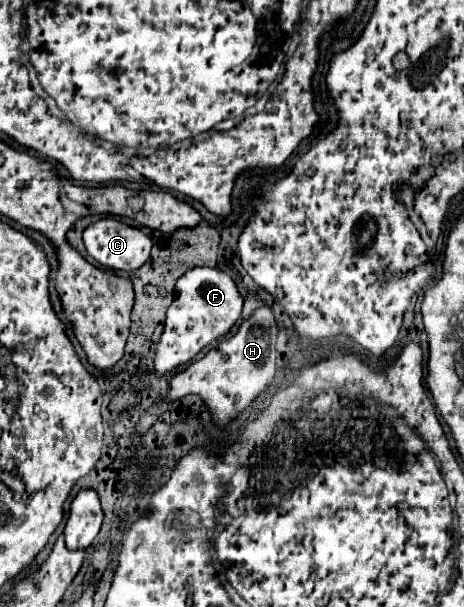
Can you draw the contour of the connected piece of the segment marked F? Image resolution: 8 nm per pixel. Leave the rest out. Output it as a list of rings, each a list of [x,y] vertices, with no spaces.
[[[191,269],[177,281],[175,289],[177,297],[167,311],[165,331],[161,335],[155,355],[155,371],[159,377],[167,375],[173,367],[185,361],[191,361],[205,345],[209,345],[217,337],[223,337],[237,323],[243,307],[243,298],[239,295],[233,279],[219,269]]]

